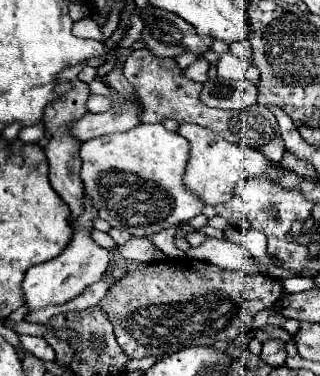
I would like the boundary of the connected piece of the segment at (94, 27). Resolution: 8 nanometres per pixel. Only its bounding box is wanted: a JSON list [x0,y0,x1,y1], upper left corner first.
[72,18,104,42]

